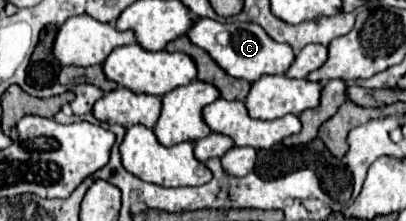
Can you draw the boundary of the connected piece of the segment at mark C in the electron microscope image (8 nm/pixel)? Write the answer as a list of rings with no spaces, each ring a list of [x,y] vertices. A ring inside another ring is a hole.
[[[194,19],[194,25],[190,31],[186,31],[186,37],[196,47],[204,49],[228,75],[236,79],[256,81],[262,75],[282,75],[294,61],[294,53],[290,45],[276,43],[266,35],[266,31],[256,23],[218,23],[212,19]]]

